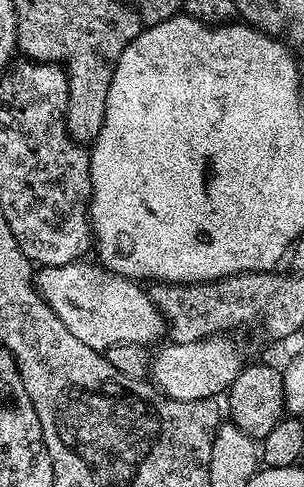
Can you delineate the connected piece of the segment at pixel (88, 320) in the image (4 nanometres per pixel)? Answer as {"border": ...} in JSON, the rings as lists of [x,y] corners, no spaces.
{"border":[[[88,262],[43,266],[35,276],[39,293],[64,327],[80,343],[101,353],[117,343],[136,343],[147,347],[156,342],[159,344],[165,338],[168,326],[149,292],[129,277],[110,273],[102,266]]]}

